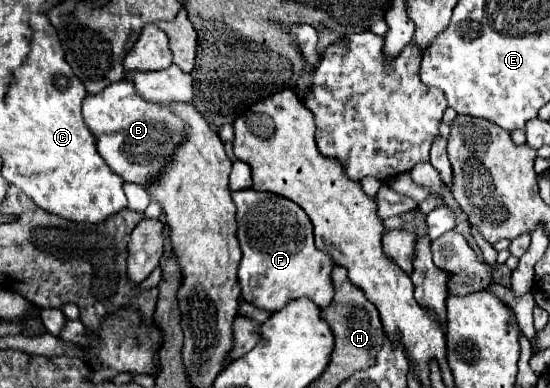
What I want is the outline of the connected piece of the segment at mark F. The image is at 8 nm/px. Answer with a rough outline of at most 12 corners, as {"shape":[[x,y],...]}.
{"shape":[[232,192],[242,298],[272,312],[302,296],[326,308],[336,262],[306,212]]}

